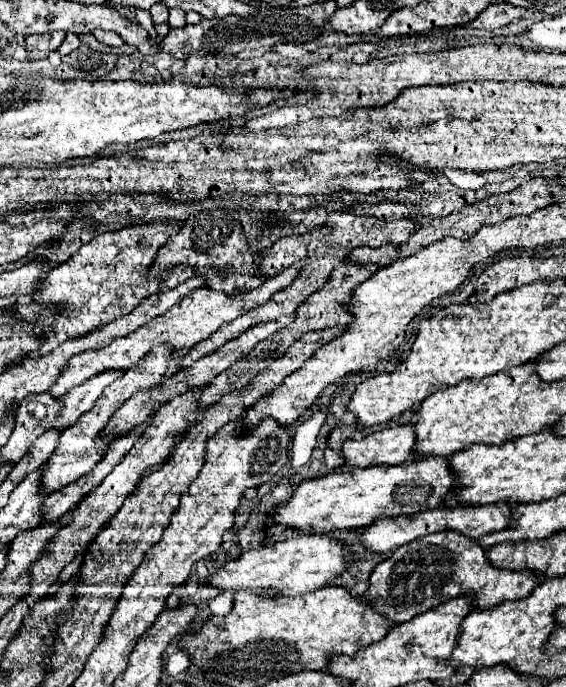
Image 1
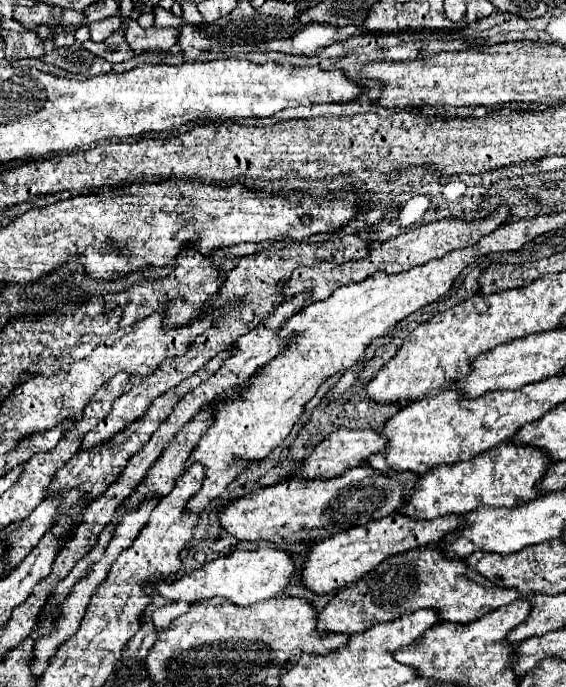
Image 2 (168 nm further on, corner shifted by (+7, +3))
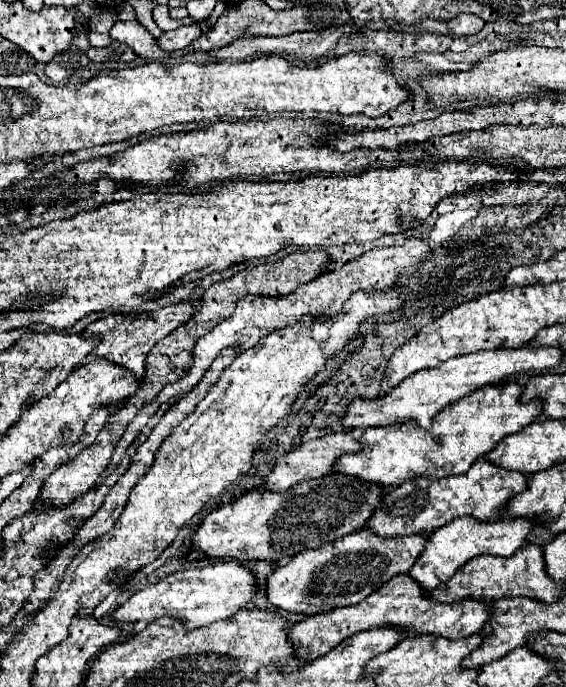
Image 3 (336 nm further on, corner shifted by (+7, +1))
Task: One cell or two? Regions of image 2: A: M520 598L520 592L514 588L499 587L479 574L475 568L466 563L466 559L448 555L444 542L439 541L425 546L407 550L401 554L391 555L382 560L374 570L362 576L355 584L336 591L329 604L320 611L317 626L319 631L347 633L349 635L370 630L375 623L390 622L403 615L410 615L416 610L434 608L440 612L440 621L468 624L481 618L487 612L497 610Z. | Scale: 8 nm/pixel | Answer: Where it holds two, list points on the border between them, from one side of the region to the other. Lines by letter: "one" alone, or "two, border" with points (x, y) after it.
A: one

